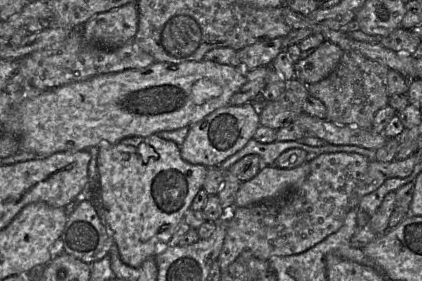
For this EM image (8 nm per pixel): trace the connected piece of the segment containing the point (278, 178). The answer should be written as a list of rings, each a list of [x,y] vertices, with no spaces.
[[[309,161],[292,169],[264,166],[254,178],[241,183],[234,208],[247,207],[264,199],[283,196],[300,185],[309,173]]]

